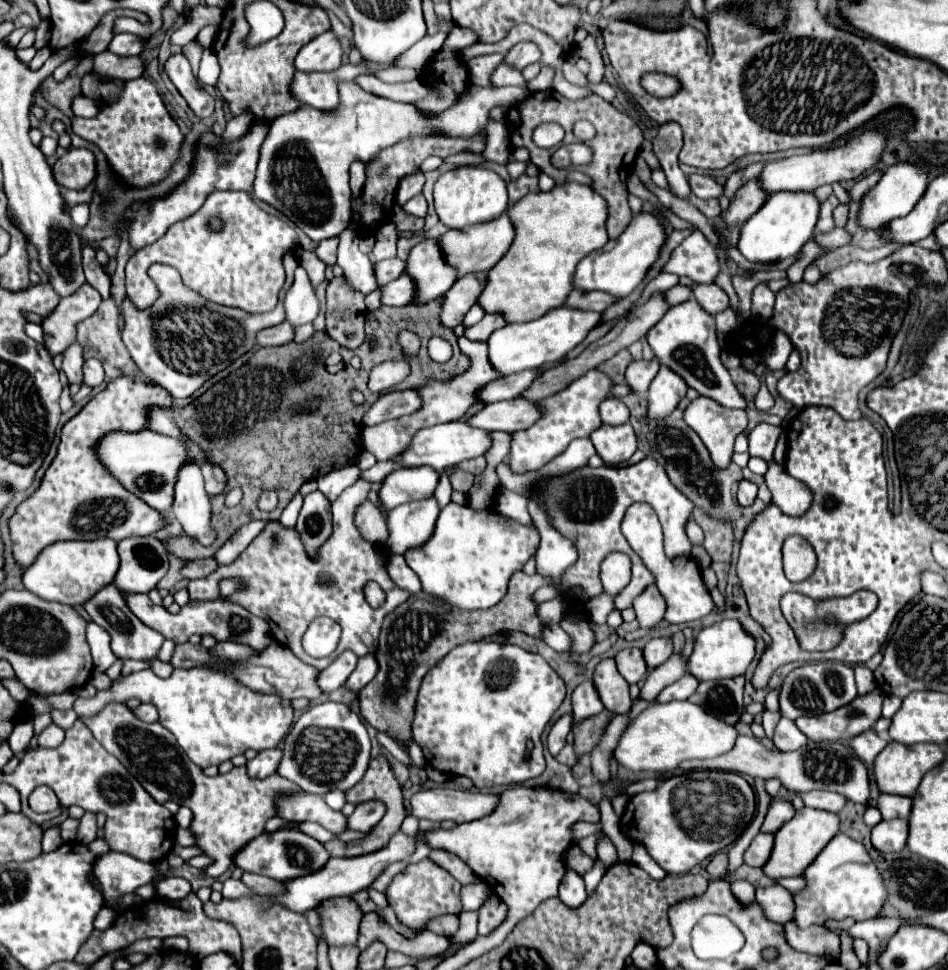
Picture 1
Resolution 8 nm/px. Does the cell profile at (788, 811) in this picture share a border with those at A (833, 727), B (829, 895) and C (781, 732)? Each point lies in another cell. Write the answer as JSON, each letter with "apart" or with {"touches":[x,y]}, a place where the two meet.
{"A":"apart","B":"apart","C":"apart"}

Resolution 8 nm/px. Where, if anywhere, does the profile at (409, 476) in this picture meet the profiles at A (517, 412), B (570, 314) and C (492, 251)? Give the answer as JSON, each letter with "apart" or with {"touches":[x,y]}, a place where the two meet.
{"A":"apart","B":"apart","C":"apart"}

